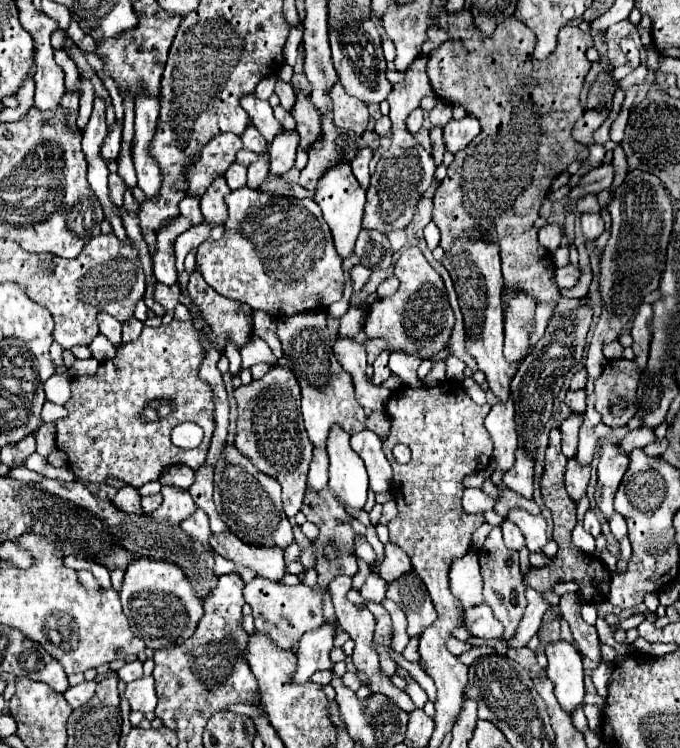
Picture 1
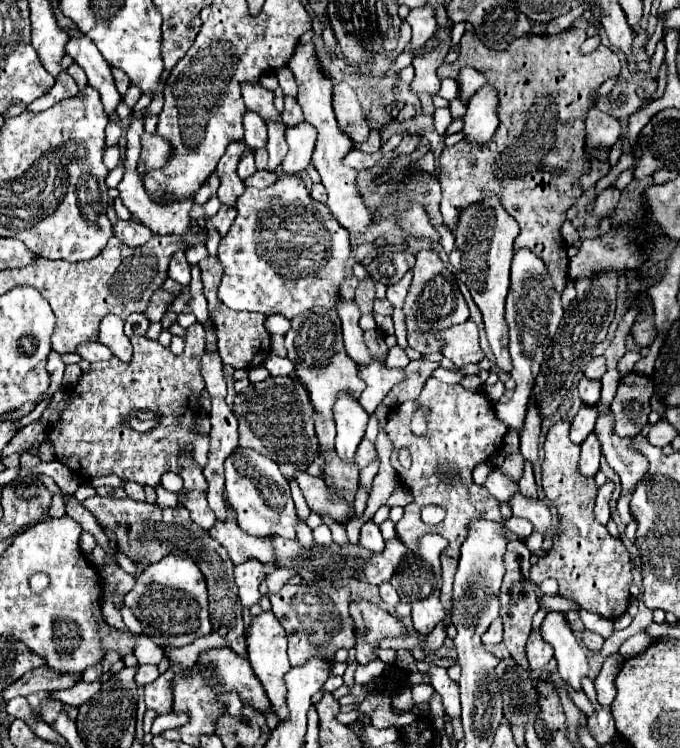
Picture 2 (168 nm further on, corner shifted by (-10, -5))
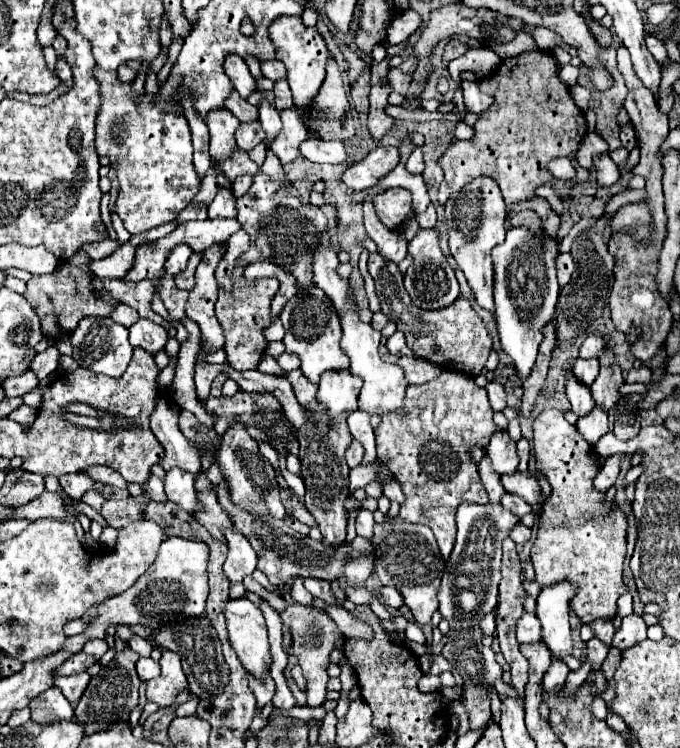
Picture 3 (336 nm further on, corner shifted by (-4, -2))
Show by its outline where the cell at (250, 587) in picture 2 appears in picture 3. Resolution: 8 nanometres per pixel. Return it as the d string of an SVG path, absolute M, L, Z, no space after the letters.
M226 532L228 558L224 562L224 574L230 582L242 582L244 576L256 570L256 552L252 550L246 536L240 532Z

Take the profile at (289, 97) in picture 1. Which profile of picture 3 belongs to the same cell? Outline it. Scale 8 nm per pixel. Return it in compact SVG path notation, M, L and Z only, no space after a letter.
M266 60L266 62L262 62L262 74L264 74L268 80L278 82L278 80L286 78L286 68L284 68L284 64L278 62L278 60Z

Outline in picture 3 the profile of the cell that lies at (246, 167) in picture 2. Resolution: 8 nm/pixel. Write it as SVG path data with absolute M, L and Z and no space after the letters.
M240 124L238 134L236 134L236 142L238 142L238 150L242 152L250 152L256 144L262 142L262 136L266 136L262 132L262 126L254 124Z

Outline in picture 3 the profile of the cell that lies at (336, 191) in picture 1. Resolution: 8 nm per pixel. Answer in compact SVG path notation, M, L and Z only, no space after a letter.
M282 16L270 26L270 38L276 44L276 60L286 64L288 70L288 84L294 96L294 106L302 118L308 116L308 110L314 104L314 98L324 82L326 76L326 64L328 64L328 50L318 34L316 28L306 28L300 18L294 16Z

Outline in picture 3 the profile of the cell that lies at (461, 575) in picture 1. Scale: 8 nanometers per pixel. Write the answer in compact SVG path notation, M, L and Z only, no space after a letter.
M460 504L456 512L456 522L458 522L458 536L456 544L452 550L452 556L446 564L444 576L442 576L442 586L438 592L440 598L440 614L448 620L450 632L448 632L448 642L442 648L442 656L458 670L458 674L464 680L464 708L468 714L470 730L484 730L488 722L492 720L490 712L490 696L488 692L494 688L494 682L502 678L502 666L496 662L492 648L484 648L482 644L482 630L480 630L480 620L494 612L498 604L498 582L500 582L500 548L502 540L510 534L510 530L516 526L518 520L514 520L512 512L506 512L500 504Z

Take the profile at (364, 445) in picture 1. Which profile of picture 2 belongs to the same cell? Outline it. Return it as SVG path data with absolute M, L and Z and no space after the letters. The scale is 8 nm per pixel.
M362 439L362 443L360 443L360 447L358 447L358 451L356 451L356 465L358 467L366 467L370 461L374 461L376 459L376 449L374 449L374 445L368 441L368 439Z

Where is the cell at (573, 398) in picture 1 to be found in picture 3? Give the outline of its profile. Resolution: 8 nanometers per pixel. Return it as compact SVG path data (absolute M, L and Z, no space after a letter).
M576 358L574 366L572 366L572 372L578 378L578 382L582 382L586 386L590 386L596 380L598 370L600 370L598 360L582 360L582 358Z

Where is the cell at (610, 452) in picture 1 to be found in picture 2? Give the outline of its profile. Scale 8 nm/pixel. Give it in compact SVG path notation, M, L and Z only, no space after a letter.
M606 411L596 421L596 433L602 443L602 455L610 463L610 467L620 475L622 481L622 495L628 493L648 471L648 459L644 455L636 453L628 437L618 437L612 431L612 411Z

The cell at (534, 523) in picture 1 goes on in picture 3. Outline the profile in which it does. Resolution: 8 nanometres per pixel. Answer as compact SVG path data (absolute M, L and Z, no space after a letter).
M516 472L514 476L502 476L502 486L504 486L506 492L524 498L530 506L538 504L540 496L542 496L542 490L540 490L538 480L532 478L530 474Z

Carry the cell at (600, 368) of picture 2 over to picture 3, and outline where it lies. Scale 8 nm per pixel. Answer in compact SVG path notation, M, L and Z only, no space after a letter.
M592 334L592 336L588 336L588 338L584 340L584 344L582 344L582 348L580 348L580 358L584 358L584 360L600 358L602 352L604 352L604 342L602 342L602 338L596 336L596 334Z

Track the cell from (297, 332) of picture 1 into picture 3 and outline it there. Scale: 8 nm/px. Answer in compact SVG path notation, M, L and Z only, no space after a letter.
M314 288L314 292L310 292L310 298L298 298L298 300L292 298L284 306L280 318L286 328L286 336L282 340L286 346L286 352L296 354L300 358L300 370L312 384L318 386L322 372L328 372L328 370L338 372L348 368L348 356L340 348L340 336L342 336L340 318L334 312L334 306L330 304L330 300L326 300L322 290Z

